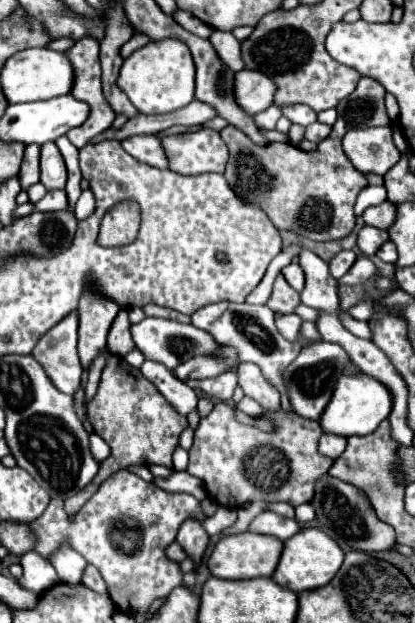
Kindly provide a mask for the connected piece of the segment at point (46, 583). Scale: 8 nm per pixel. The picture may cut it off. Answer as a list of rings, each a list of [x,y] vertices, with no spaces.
[[[25,554],[21,558],[21,564],[23,576],[19,578],[19,584],[31,592],[43,594],[59,582],[55,568],[49,562],[45,562],[45,558],[41,558],[39,554]]]

